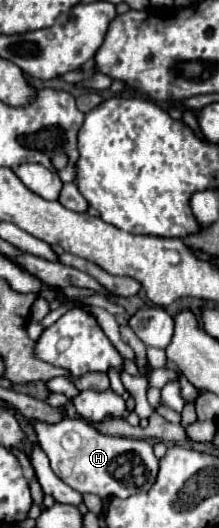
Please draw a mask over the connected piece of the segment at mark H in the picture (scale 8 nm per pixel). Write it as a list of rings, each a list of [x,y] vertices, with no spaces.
[[[70,399],[66,405],[67,419],[57,425],[29,421],[37,433],[37,439],[51,461],[53,473],[79,493],[93,493],[101,499],[107,495],[131,497],[141,491],[149,491],[157,477],[157,457],[153,447],[143,439],[109,437],[77,419],[77,411]]]

